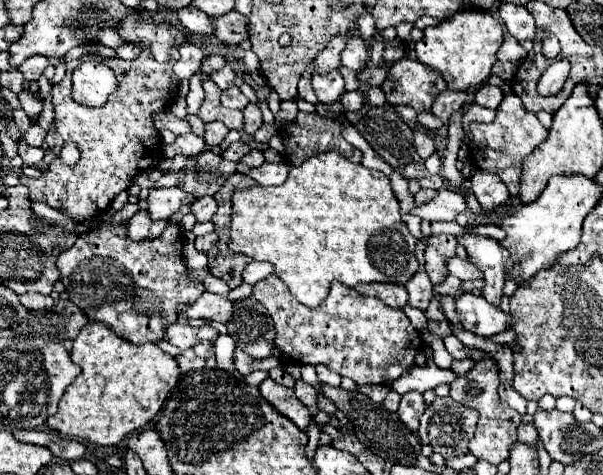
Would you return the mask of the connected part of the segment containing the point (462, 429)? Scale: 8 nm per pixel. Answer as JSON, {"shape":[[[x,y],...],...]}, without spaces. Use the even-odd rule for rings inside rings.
{"shape":[[[435,398],[421,416],[419,438],[433,446],[443,458],[467,454],[467,444],[475,434],[477,412],[457,404],[453,398]]]}

